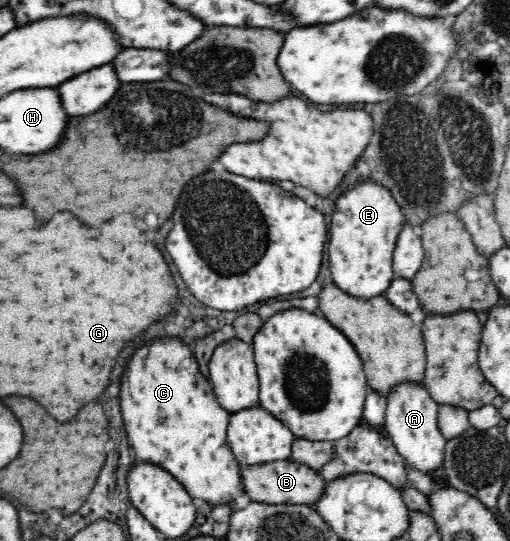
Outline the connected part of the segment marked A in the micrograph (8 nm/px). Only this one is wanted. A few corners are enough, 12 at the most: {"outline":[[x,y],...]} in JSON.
{"outline":[[424,383],[396,386],[384,434],[405,466],[435,479],[447,443]]}

